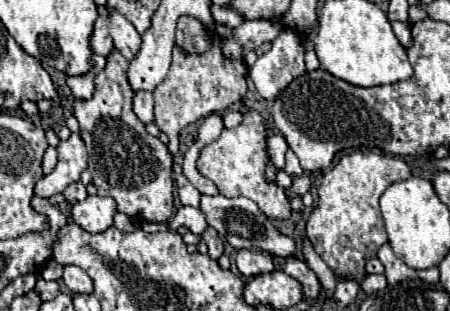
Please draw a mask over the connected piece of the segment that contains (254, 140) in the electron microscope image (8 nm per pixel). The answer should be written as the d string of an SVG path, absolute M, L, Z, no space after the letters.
M250 109L244 113L244 119L234 129L224 129L222 135L206 145L198 157L198 171L208 177L224 197L238 197L244 195L258 203L260 211L274 221L284 221L290 217L290 203L282 187L270 183L264 175L268 163L268 149L266 149L266 119Z

